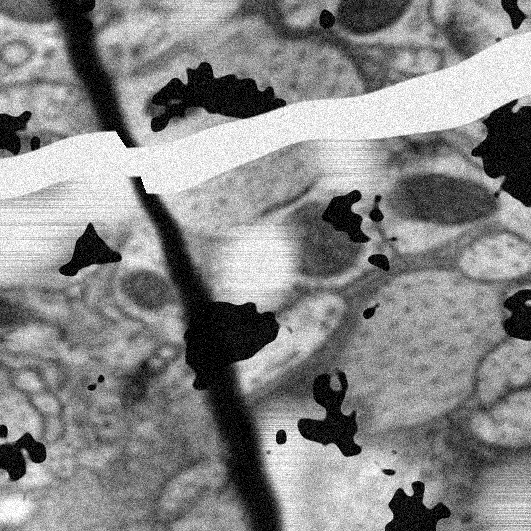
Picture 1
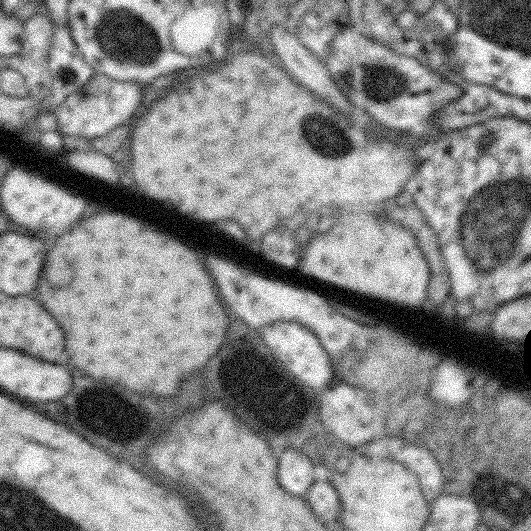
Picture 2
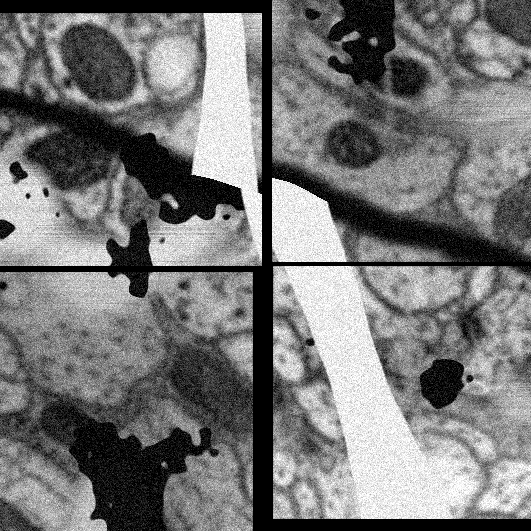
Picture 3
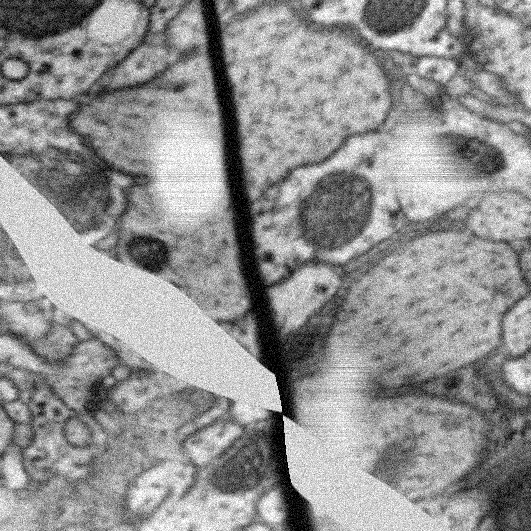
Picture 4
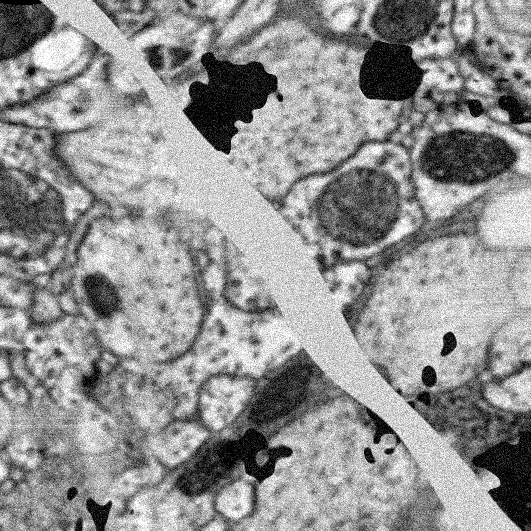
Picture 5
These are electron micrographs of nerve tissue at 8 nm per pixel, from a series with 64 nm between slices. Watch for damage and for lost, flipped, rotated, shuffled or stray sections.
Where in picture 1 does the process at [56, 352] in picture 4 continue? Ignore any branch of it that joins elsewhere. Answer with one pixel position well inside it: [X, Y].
[84, 323]

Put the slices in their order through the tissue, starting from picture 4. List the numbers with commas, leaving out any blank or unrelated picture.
4, 1, 5, 3, 2

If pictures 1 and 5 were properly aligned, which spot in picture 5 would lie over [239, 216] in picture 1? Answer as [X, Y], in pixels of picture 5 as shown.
[280, 175]

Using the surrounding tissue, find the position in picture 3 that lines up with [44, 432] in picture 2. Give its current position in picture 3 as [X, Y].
[11, 443]

